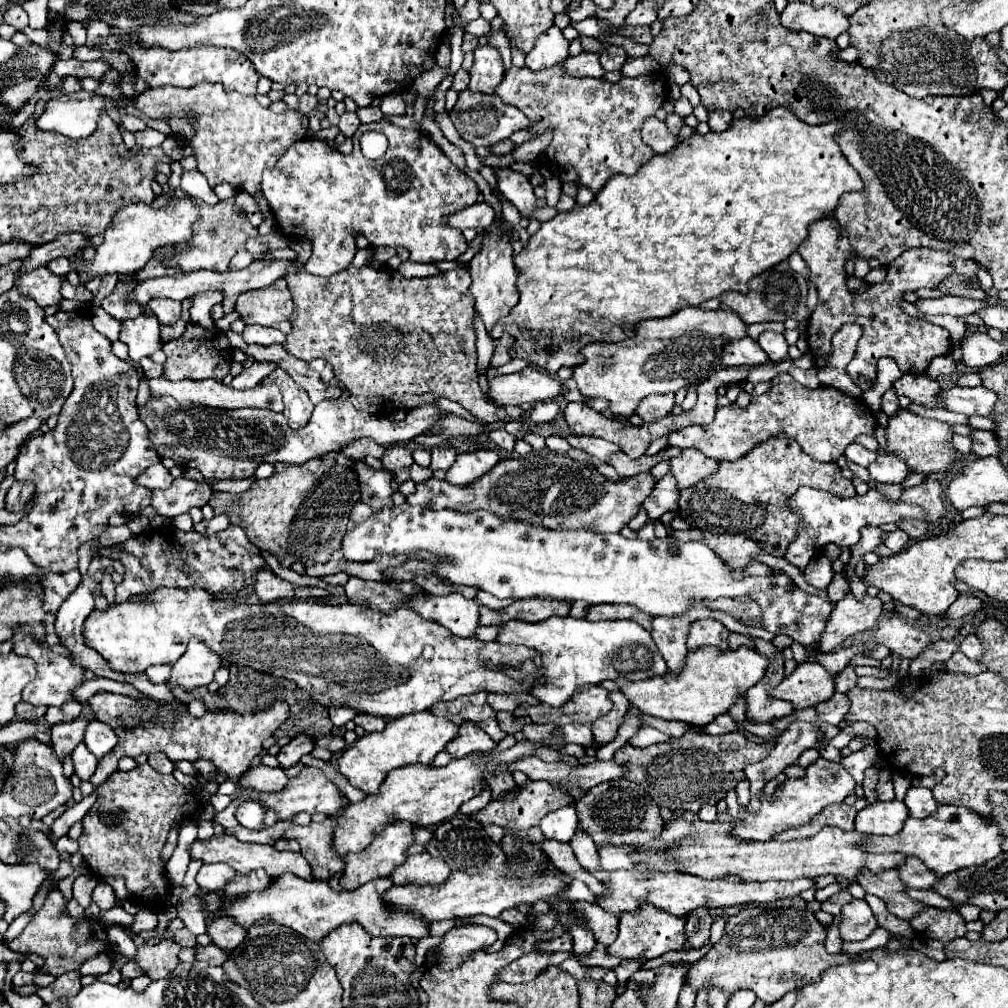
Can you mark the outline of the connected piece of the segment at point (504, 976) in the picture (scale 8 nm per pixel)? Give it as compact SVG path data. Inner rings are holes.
M556 952L548 954L526 954L518 960L514 960L510 966L500 970L498 978L502 982L510 984L520 984L520 982L530 982L538 976L538 972L546 970L548 966L560 966L562 962L570 958L571 952Z

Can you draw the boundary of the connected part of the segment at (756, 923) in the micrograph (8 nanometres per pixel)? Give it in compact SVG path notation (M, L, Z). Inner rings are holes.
M770 906L744 908L738 916L728 918L722 940L714 944L704 958L690 964L686 982L696 990L706 984L714 984L724 988L728 994L746 988L752 990L762 1002L772 1004L794 988L818 982L822 970L828 966L846 964L860 958L860 954L826 952L826 934L828 928L824 928L810 910ZM782 914L786 914L786 920L782 920ZM784 974L794 974L794 978L784 978Z

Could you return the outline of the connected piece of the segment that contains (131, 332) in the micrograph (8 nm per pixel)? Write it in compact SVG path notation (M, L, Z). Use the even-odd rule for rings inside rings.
M138 316L134 320L122 320L122 332L120 340L128 346L130 360L134 364L140 362L144 356L152 356L162 348L158 320L148 316Z

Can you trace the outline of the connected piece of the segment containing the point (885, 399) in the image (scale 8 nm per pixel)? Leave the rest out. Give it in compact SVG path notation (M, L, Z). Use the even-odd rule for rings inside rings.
M890 388L884 396L882 396L882 412L886 412L888 416L894 416L898 412L898 396L896 392Z

